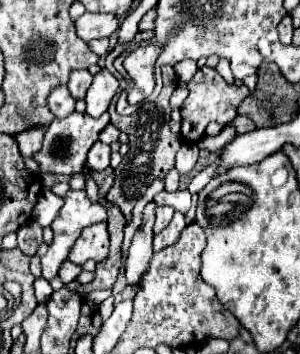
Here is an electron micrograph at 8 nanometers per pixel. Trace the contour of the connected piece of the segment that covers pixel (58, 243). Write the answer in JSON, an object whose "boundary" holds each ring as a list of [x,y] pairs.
{"boundary":[[[70,190],[68,196],[64,198],[64,206],[60,208],[56,220],[52,222],[54,242],[42,256],[42,276],[46,280],[56,278],[58,268],[68,258],[68,250],[72,248],[72,242],[76,242],[76,238],[80,236],[80,230],[96,222],[106,222],[104,206],[92,204],[84,190],[82,192]]]}

